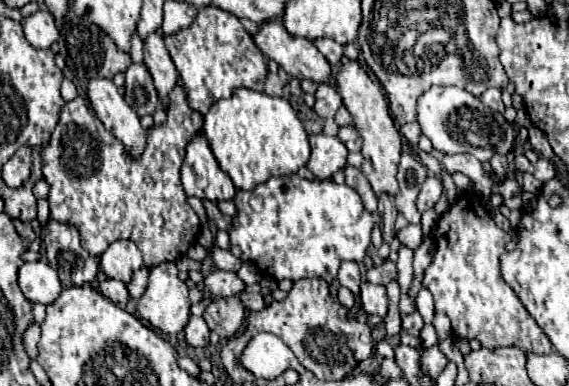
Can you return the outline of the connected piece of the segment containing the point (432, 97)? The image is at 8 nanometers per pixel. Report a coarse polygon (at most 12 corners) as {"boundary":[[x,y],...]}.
{"boundary":[[458,87],[418,99],[422,133],[442,153],[490,161],[516,129]]}

